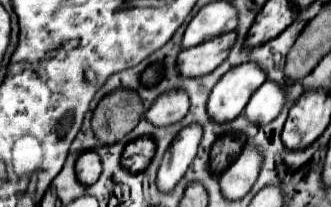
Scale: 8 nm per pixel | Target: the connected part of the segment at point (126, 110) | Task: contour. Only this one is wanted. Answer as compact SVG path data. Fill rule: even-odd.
M118 89L106 95L92 115L92 131L98 143L110 145L120 141L136 127L136 123L142 119L142 113L144 107L134 91ZM122 101L128 101L128 105L120 105Z

